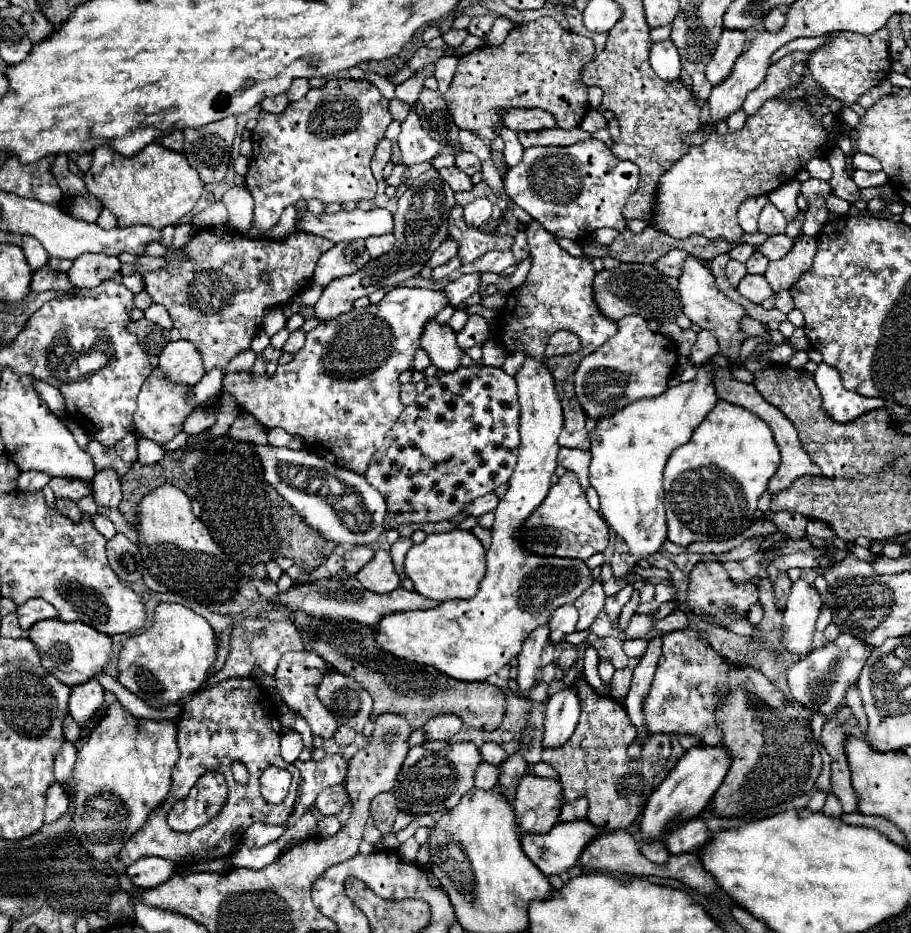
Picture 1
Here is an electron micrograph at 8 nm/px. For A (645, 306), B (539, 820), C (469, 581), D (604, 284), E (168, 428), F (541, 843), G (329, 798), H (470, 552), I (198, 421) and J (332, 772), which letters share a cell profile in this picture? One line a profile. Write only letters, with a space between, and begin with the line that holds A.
A D
B
C H
E
F
G
I
J

